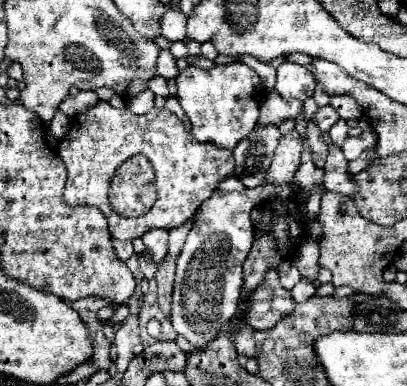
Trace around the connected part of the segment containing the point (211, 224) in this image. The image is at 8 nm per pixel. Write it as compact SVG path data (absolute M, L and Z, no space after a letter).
M228 176L228 180L220 182L220 188L198 208L194 216L194 226L184 242L184 248L178 256L178 268L176 268L176 284L172 294L172 326L178 334L182 334L194 348L204 348L210 340L214 340L236 314L238 302L240 302L240 290L242 290L242 264L252 248L254 242L254 224L250 220L250 210L260 204L260 200L266 200L268 196L290 196L292 186L282 184L276 188L276 184L262 184L256 190L248 190L240 180L234 176Z

